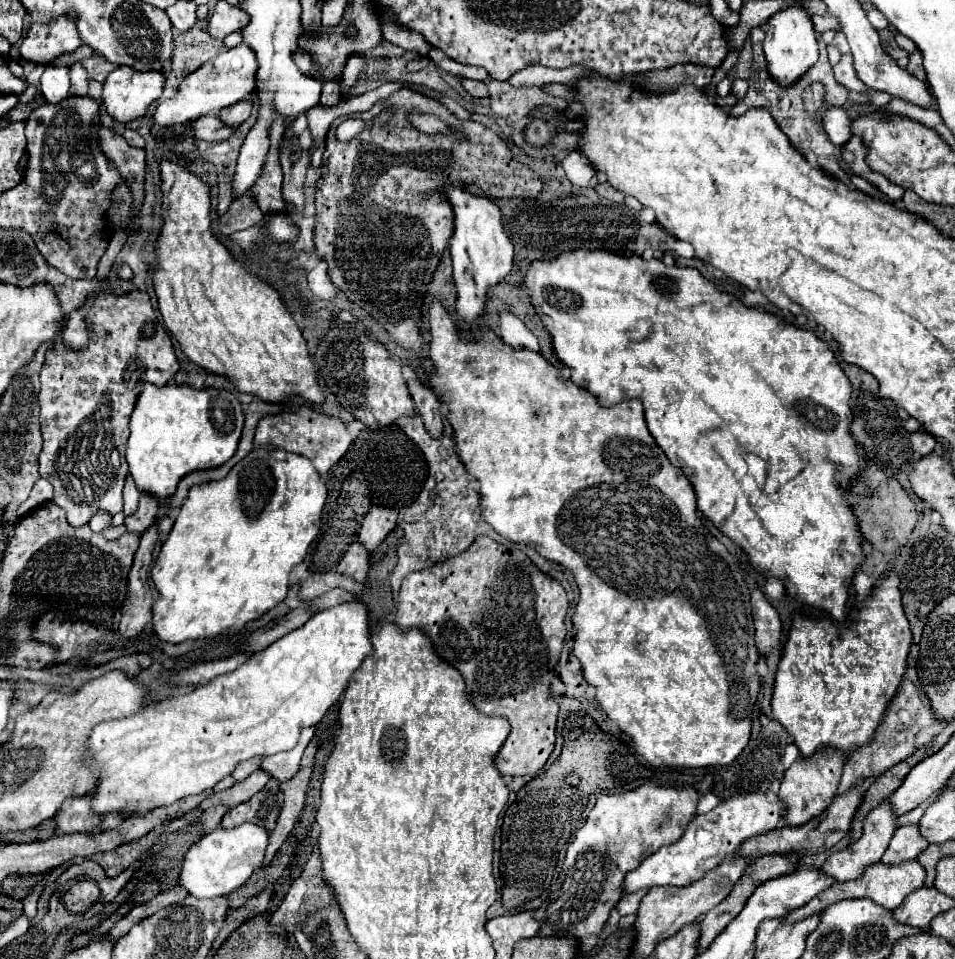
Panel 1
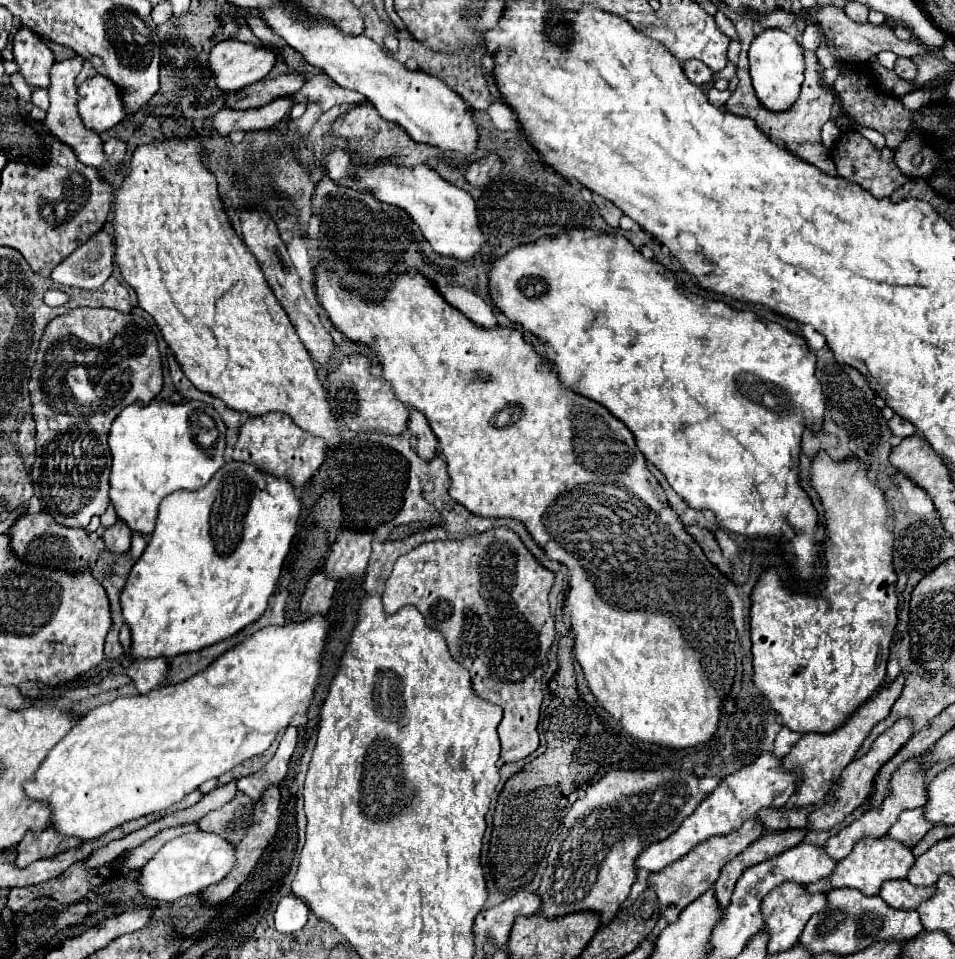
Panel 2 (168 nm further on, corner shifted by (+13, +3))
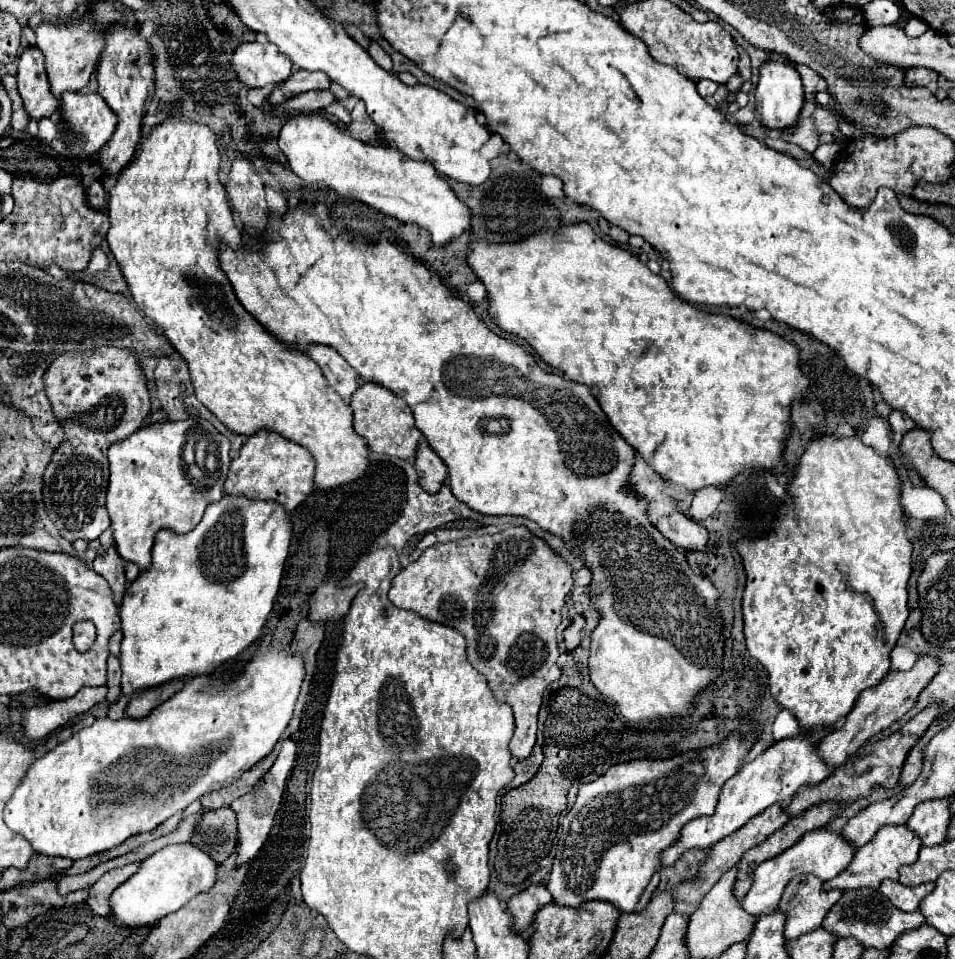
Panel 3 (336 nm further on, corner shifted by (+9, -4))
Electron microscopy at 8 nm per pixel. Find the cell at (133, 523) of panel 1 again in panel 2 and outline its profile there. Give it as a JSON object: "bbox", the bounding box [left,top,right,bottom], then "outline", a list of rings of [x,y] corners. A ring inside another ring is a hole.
{"bbox":[103,520,131,554],"outline":[[[119,520],[111,528],[105,530],[103,540],[105,540],[107,548],[117,552],[117,554],[129,552],[129,546],[131,546],[131,528],[123,520]]]}

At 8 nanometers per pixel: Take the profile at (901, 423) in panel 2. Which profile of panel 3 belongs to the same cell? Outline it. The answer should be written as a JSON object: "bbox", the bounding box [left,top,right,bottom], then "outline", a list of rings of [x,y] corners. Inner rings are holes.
{"bbox":[889,409,915,435],"outline":[[[893,409],[893,411],[891,411],[891,415],[889,415],[889,423],[891,423],[893,433],[899,433],[899,435],[903,435],[903,433],[907,433],[909,429],[915,427],[913,419],[911,419],[907,413],[899,411],[899,409]]]}

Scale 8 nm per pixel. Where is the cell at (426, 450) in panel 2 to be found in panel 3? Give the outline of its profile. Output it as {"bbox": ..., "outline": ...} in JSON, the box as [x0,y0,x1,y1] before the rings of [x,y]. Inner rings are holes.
{"bbox":[415,441,447,493],"outline":[[[423,441],[415,455],[415,469],[419,475],[419,483],[427,493],[437,493],[447,479],[447,467],[441,461],[441,457],[429,447],[427,441]]]}

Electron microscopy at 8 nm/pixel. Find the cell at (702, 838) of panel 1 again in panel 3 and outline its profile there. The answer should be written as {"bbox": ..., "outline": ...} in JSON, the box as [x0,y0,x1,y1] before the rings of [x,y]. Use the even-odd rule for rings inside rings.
{"bbox":[661,733,831,867],"outline":[[[799,733],[795,737],[771,743],[765,751],[761,751],[753,761],[743,765],[739,769],[739,773],[723,785],[713,815],[697,817],[683,827],[679,843],[665,849],[665,855],[661,855],[663,867],[673,865],[679,859],[679,855],[689,851],[689,849],[713,847],[715,843],[719,843],[727,835],[741,829],[751,817],[759,815],[769,805],[773,805],[773,803],[787,805],[801,785],[817,785],[817,783],[825,781],[829,773],[831,773],[831,767],[819,757],[817,743],[811,741],[811,735]]]}

